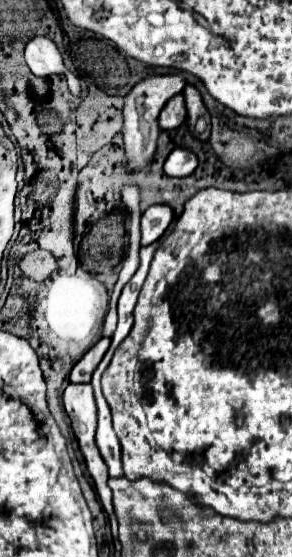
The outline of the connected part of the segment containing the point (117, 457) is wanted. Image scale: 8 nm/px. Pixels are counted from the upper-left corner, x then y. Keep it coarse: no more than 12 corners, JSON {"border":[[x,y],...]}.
{"border":[[97,406],[97,446],[111,478],[123,476],[109,406]]}

